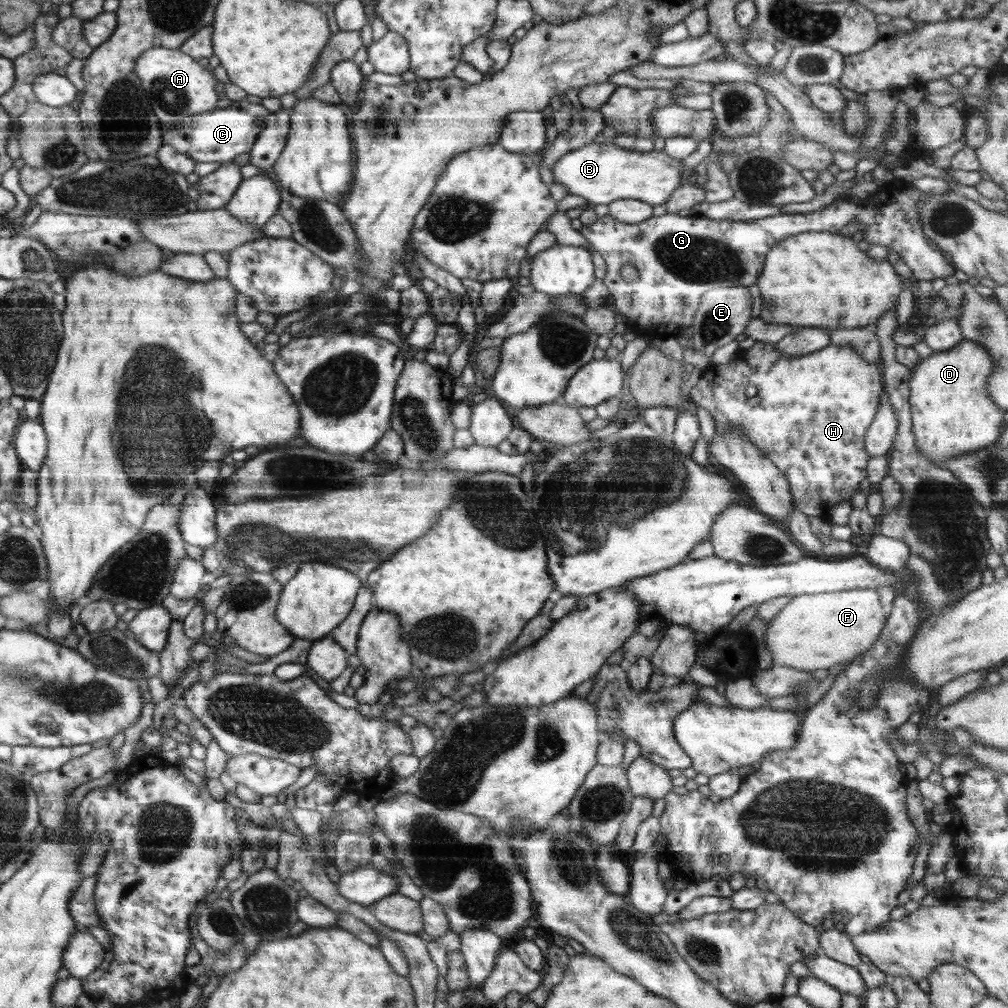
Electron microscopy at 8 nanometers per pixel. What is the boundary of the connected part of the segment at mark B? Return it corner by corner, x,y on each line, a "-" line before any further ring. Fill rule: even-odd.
613,142
590,143
584,148
568,152
560,157
550,170
554,184
562,184
568,194
587,200
590,207
622,199
638,199
652,206
664,204
668,197
681,186
682,160
668,156
664,150
636,152
618,148

